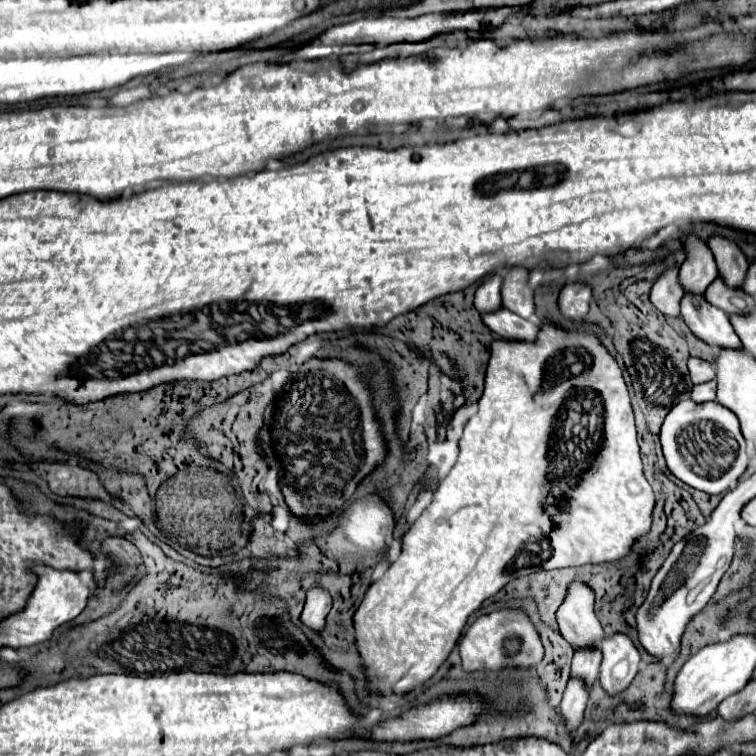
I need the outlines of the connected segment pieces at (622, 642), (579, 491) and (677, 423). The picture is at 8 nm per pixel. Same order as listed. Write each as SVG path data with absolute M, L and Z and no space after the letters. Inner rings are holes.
M621 633L607 637L605 641L601 641L599 647L603 653L599 675L601 687L607 695L617 695L631 685L633 677L637 675L641 655L631 639Z
M547 321L541 325L539 335L535 341L507 341L497 339L491 345L491 361L487 367L485 377L485 391L479 399L477 413L467 421L463 437L459 441L459 457L453 465L447 479L433 491L431 505L421 513L421 517L409 527L409 531L403 537L403 549L399 559L385 571L385 575L375 581L367 593L363 603L353 615L353 627L355 627L355 649L361 657L365 677L369 681L369 693L373 695L405 695L409 691L415 691L423 687L437 669L445 663L451 649L455 647L457 639L463 633L463 627L467 625L467 619L483 605L485 599L493 597L503 585L507 585L511 579L517 579L521 575L535 573L539 569L559 569L559 567L573 567L573 565L587 565L587 563L605 563L613 559L625 557L629 553L629 545L633 545L633 539L645 535L651 525L651 511L653 511L653 491L643 475L641 455L639 455L639 443L635 435L635 421L633 421L633 409L629 403L629 391L623 381L621 369L615 361L615 357L603 347L601 339L591 331L565 331L561 327L555 327L553 321ZM559 413L567 413L567 423L577 423L573 429L581 425L581 433L573 431L571 439L561 439L561 433L557 433L557 417Z
M687 399L673 405L661 425L661 447L669 471L689 487L705 493L723 493L729 489L749 463L735 413L715 401L695 403Z

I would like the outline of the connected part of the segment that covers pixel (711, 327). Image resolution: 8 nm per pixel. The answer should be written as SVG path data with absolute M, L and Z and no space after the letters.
M685 293L681 299L681 317L707 345L715 345L719 349L741 349L741 341L735 335L727 313L711 305L705 295Z

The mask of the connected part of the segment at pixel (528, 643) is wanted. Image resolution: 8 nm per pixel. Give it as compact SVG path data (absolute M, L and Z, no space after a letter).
M495 611L489 615L479 617L467 633L461 637L459 643L461 665L465 673L477 671L491 671L497 673L501 669L533 669L543 659L543 645L539 641L539 633L533 623L521 611Z

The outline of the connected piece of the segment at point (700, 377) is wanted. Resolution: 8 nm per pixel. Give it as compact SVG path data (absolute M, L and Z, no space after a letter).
M689 357L689 375L693 383L707 383L715 379L715 367L703 359Z

